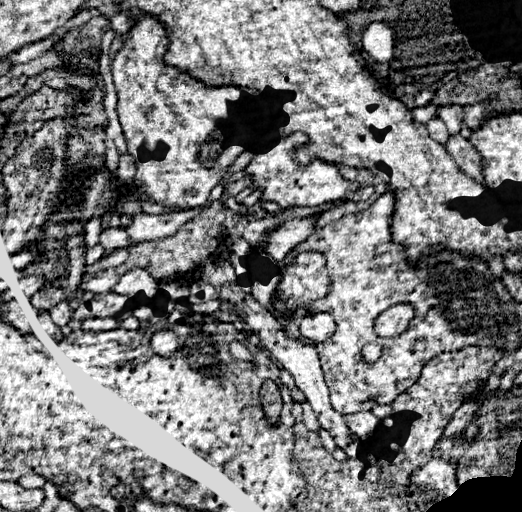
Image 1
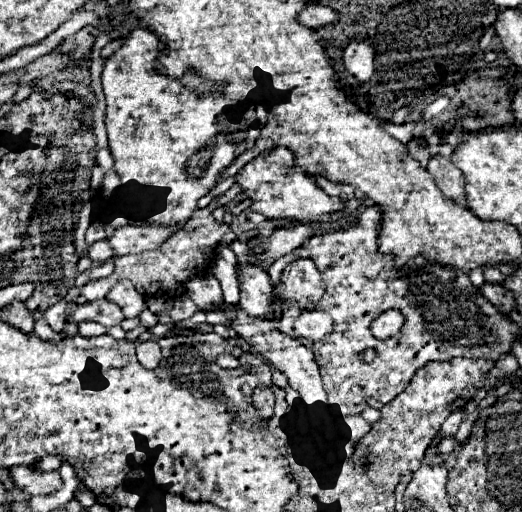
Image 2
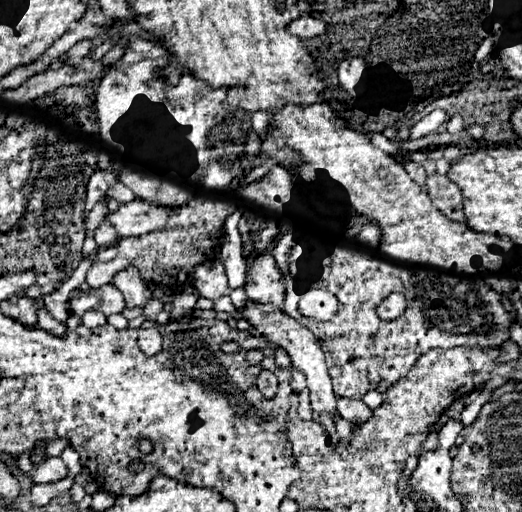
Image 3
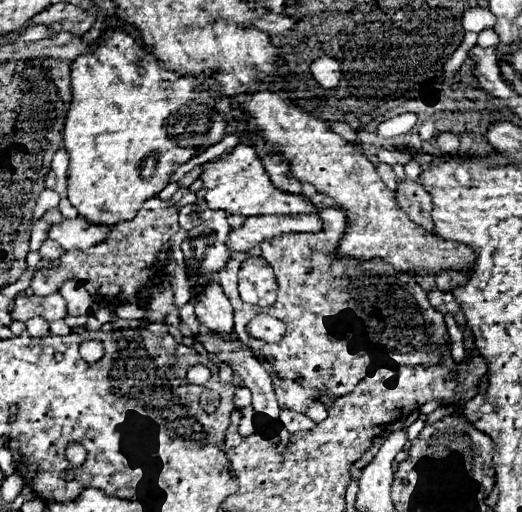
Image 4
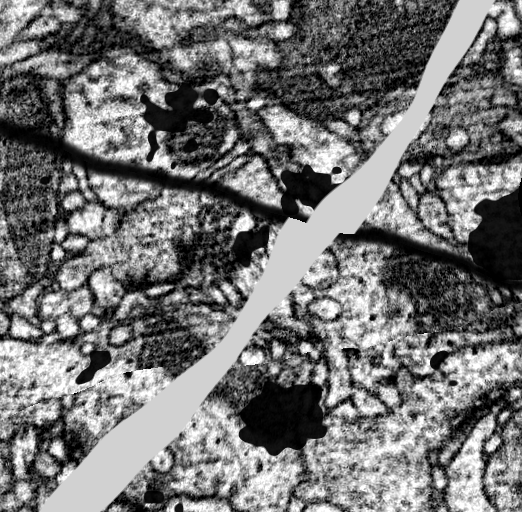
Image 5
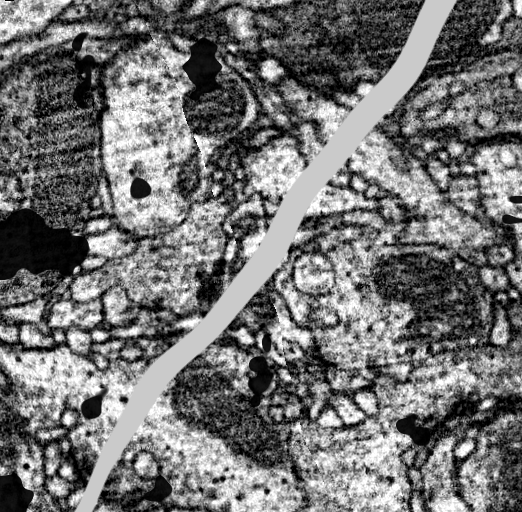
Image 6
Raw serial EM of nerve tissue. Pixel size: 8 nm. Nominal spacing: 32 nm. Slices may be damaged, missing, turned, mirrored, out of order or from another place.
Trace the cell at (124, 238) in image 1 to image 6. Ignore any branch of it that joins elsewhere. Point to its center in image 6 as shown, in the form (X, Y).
(90, 263)

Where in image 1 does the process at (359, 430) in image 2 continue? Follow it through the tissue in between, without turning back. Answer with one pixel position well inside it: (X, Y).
(362, 425)

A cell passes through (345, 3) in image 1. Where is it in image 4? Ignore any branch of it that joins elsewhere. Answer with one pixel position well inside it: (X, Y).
(273, 24)

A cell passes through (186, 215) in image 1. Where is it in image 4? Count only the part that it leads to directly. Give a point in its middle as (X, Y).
(75, 234)

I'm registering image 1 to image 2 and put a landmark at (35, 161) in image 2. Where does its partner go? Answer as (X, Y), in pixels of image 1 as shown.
(50, 147)

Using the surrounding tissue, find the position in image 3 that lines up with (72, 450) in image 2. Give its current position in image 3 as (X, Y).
(76, 438)

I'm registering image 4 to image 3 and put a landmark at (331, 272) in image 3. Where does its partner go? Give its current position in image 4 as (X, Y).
(278, 299)

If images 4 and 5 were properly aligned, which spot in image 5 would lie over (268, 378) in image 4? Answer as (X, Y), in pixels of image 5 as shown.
(346, 356)

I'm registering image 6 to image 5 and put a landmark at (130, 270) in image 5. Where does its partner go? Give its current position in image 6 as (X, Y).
(145, 291)

